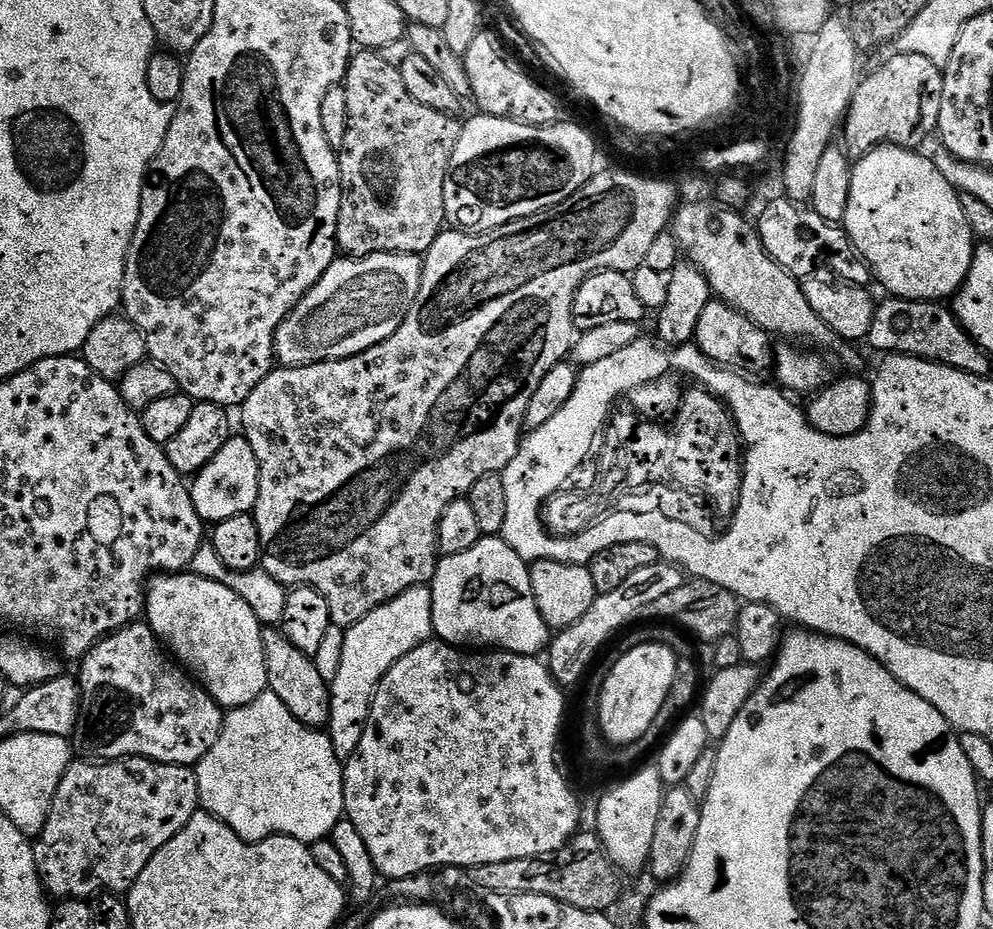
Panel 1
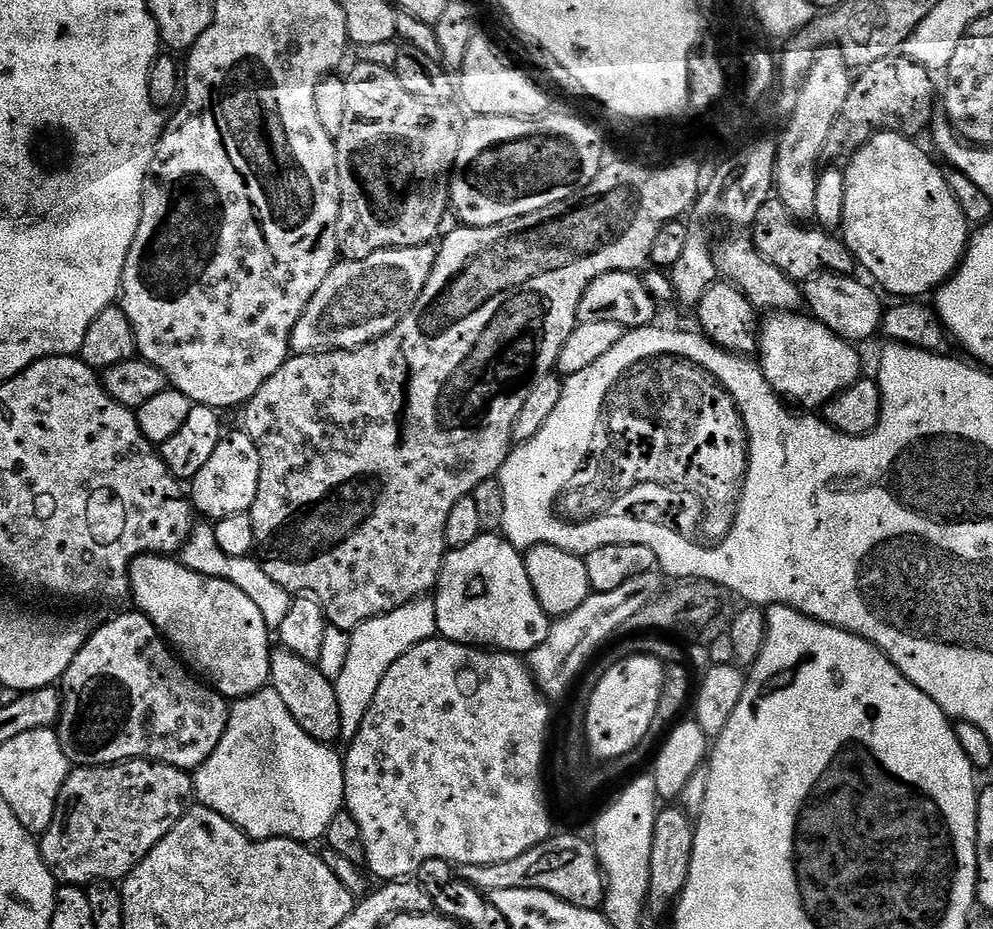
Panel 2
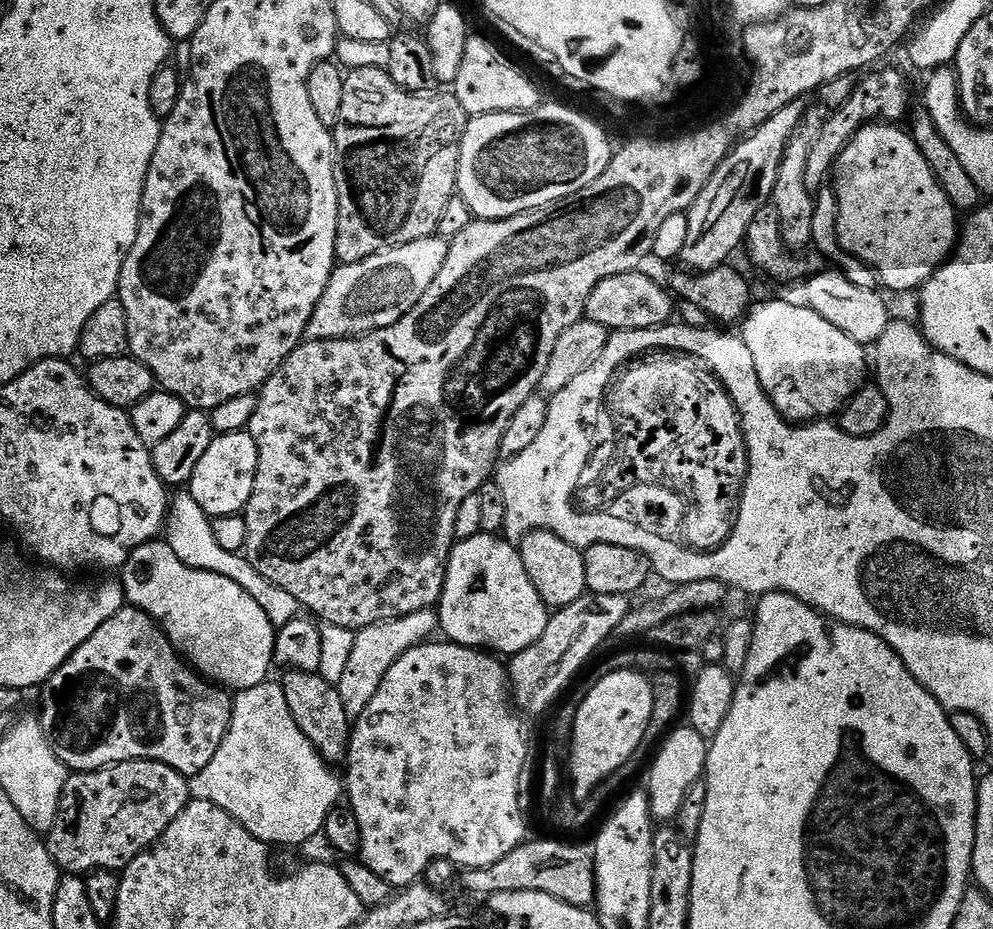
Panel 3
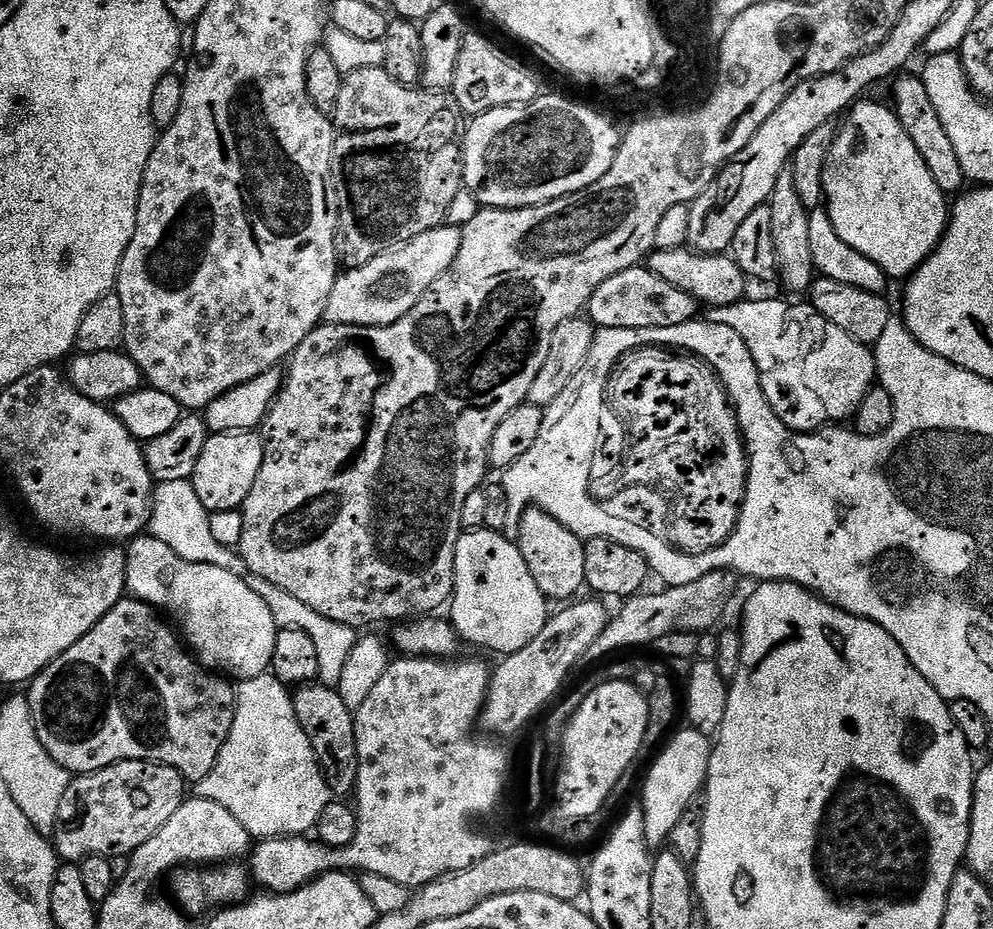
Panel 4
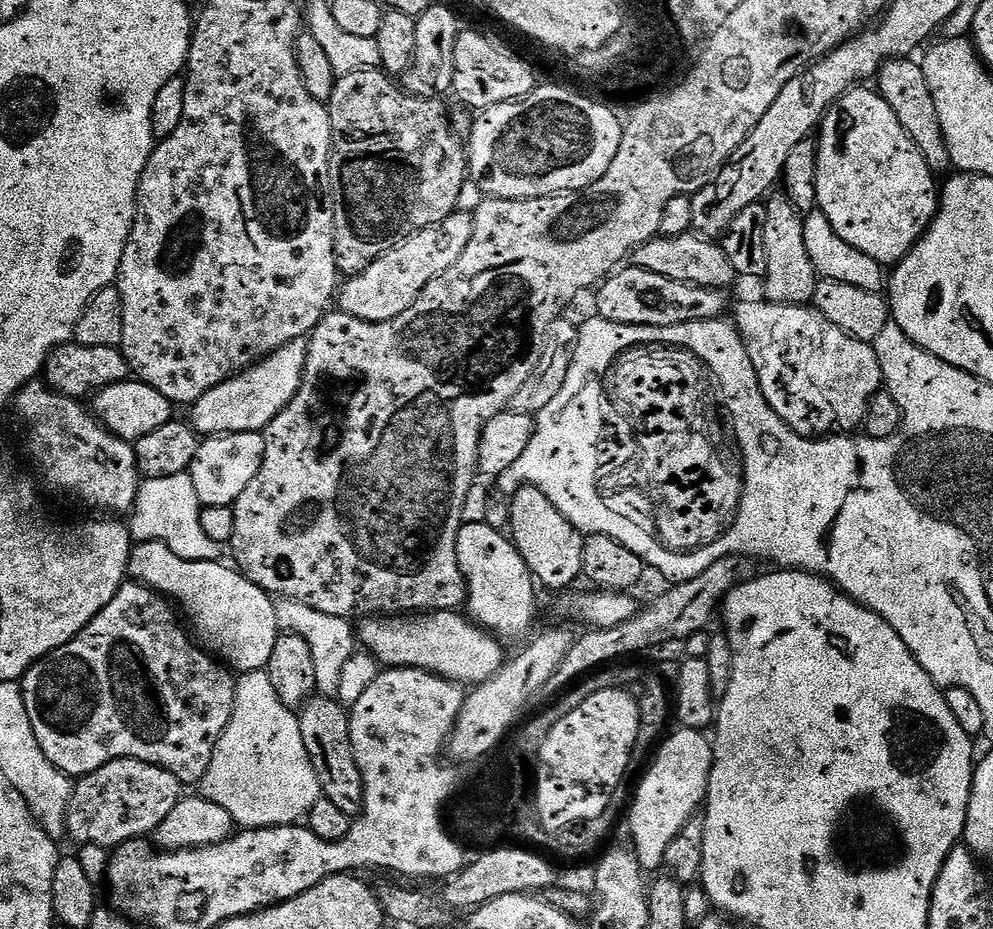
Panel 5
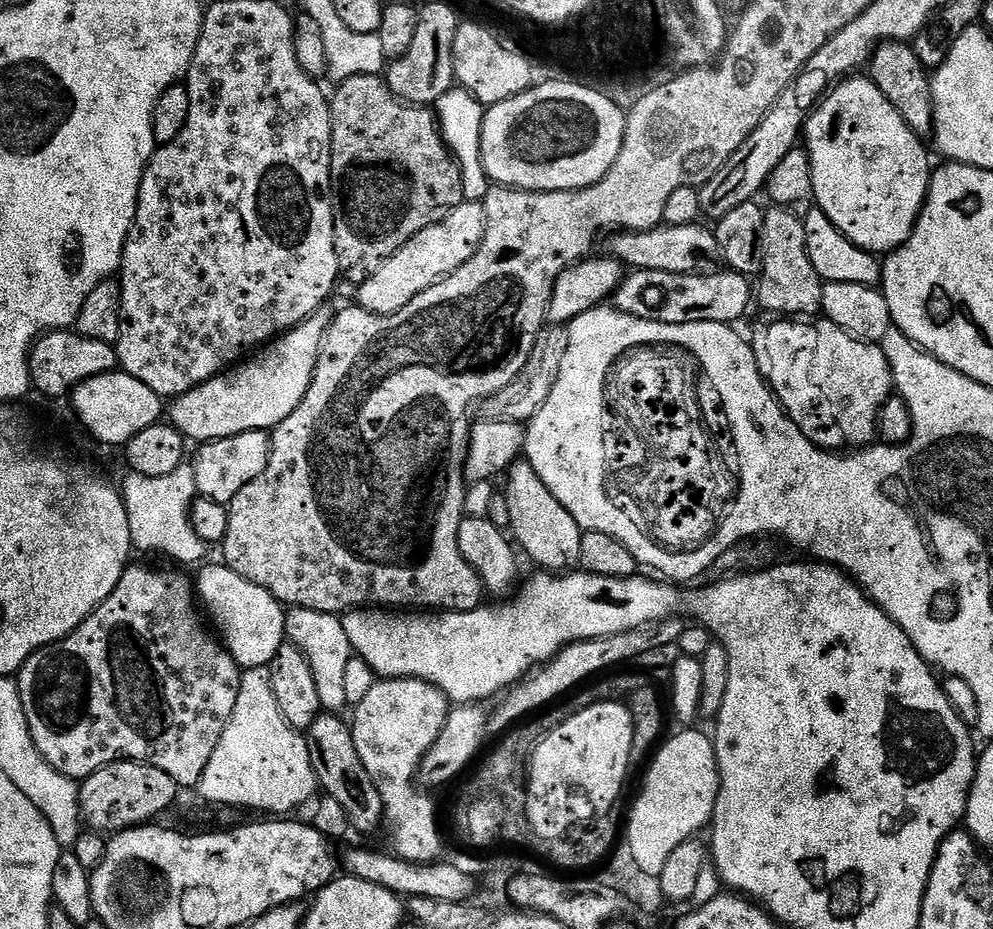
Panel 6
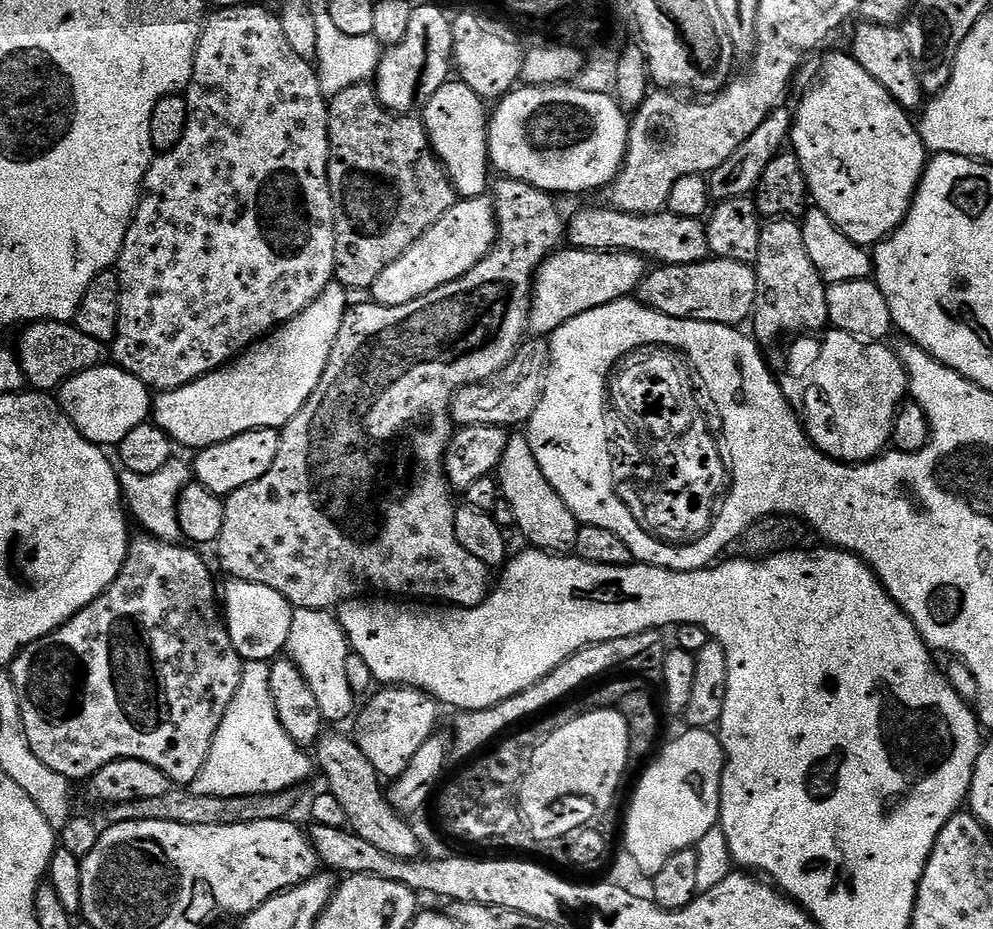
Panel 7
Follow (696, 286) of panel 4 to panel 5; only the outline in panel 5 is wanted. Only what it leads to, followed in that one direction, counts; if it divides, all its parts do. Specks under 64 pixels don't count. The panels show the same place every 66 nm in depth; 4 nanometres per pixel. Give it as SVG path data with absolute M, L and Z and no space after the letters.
M693 230L677 236L657 235L647 240L642 246L632 251L631 263L642 270L651 270L653 274L662 274L662 278L674 278L674 282L697 284L703 288L731 289L731 284L738 280L730 258L726 258L723 243L712 238L705 238Z

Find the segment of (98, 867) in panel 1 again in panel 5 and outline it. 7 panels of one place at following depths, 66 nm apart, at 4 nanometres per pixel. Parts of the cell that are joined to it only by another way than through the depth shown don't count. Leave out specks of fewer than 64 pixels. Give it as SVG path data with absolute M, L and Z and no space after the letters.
M115 760L75 781L66 814L67 839L76 840L77 845L97 844L103 848L115 850L121 844L129 844L132 840L151 837L156 827L166 818L166 814L170 814L170 810L174 810L174 806L181 799L180 779L170 774L170 770L141 760Z

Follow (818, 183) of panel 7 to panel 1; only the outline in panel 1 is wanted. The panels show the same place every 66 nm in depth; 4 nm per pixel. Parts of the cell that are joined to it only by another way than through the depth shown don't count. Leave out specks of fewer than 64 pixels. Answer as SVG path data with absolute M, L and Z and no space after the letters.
M881 144L859 157L852 165L850 202L842 227L856 253L868 263L875 283L888 291L885 293L901 300L944 302L947 296L948 299L955 297L970 274L974 237L962 210L961 193L942 178L935 159L927 160L920 154L910 148Z

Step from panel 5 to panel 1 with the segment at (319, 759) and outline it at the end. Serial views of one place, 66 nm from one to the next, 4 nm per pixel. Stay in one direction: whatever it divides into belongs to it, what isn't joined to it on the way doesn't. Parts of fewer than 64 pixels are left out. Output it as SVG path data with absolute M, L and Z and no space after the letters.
M268 626L262 631L262 650L266 658L266 678L268 691L278 694L282 698L286 710L298 718L307 728L323 729L330 718L330 694L332 693L329 681L318 674L315 659L297 648L280 632L279 627Z

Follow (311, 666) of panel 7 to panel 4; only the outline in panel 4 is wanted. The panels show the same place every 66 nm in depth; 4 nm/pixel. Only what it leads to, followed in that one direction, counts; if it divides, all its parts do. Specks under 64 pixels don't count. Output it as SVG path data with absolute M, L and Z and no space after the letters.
M254 575L247 577L250 590L270 606L270 614L274 618L277 629L289 628L290 630L306 630L314 641L314 647L318 649L318 674L319 683L325 684L328 688L336 688L342 678L342 669L346 666L346 658L350 658L350 650L354 650L358 639L357 629L346 626L342 622L330 622L330 618L322 618L318 610L310 610L294 594L286 594L286 590L276 588L274 582L266 582L266 578L258 578Z

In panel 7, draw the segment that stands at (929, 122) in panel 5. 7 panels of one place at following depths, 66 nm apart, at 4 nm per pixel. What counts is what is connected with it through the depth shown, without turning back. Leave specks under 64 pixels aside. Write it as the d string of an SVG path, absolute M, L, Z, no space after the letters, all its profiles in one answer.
M867 22L857 23L857 28L852 32L852 48L850 54L902 106L905 110L919 109L925 103L926 94L918 82L918 72L914 70L914 58L910 58L910 42L906 42L906 34L903 27L895 24L870 24Z

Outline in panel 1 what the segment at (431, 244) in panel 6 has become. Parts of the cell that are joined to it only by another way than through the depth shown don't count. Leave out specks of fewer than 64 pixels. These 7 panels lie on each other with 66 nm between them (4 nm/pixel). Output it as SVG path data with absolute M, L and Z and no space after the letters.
M383 252L382 254L367 256L361 260L355 258L337 258L336 261L328 267L326 274L322 274L320 281L301 298L298 306L294 306L294 310L284 319L282 326L278 326L278 330L276 331L276 360L286 368L301 368L302 366L310 366L311 364L326 362L327 360L350 358L354 354L370 350L370 346L374 346L378 342L390 338L390 334L394 334L394 330L398 330L398 326L402 326L402 322L406 318L410 306L414 306L414 298L418 298L418 286L422 282L423 273L423 259L421 259L419 255L409 254L407 252Z

